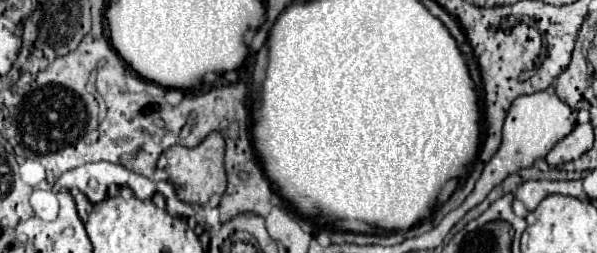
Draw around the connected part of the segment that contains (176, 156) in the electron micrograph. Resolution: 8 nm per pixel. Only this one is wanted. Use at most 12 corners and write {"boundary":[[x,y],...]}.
{"boundary":[[225,138],[171,146],[167,174],[179,200],[225,192]]}

